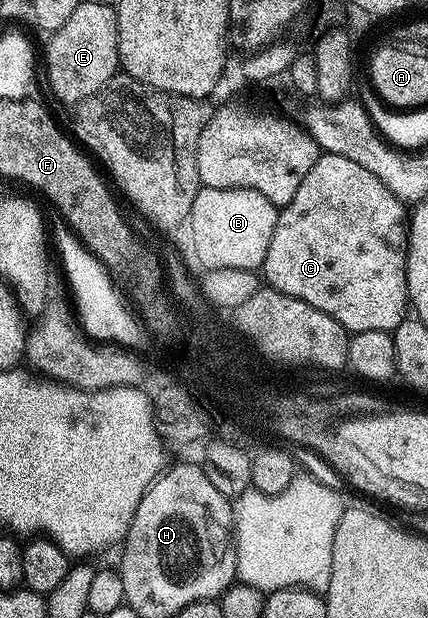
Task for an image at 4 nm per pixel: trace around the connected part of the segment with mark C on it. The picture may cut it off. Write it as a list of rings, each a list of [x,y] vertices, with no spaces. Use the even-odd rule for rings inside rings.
[[[321,153],[320,159],[310,170],[310,176],[306,176],[306,180],[302,182],[302,188],[298,188],[298,192],[294,194],[294,200],[277,213],[274,236],[262,267],[262,278],[271,289],[282,292],[286,296],[294,296],[298,300],[310,304],[310,308],[318,308],[318,312],[338,320],[338,324],[342,324],[344,329],[352,334],[370,332],[371,330],[387,330],[389,332],[396,330],[398,324],[402,324],[402,320],[409,317],[410,314],[408,300],[408,222],[406,221],[405,203],[399,202],[394,196],[394,192],[390,192],[390,188],[386,188],[386,184],[382,184],[382,180],[378,180],[378,176],[366,172],[366,168],[362,168],[362,164],[354,164],[354,160],[346,160],[346,156]]]

